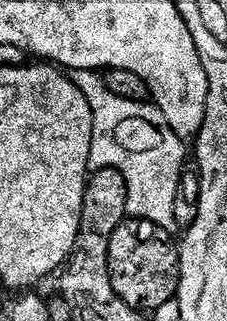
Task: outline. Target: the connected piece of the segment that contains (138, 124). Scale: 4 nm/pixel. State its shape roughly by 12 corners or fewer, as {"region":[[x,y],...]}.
{"region":[[96,71],[69,77],[92,105],[90,171],[128,185],[127,212],[165,231],[187,144],[153,102]]}

